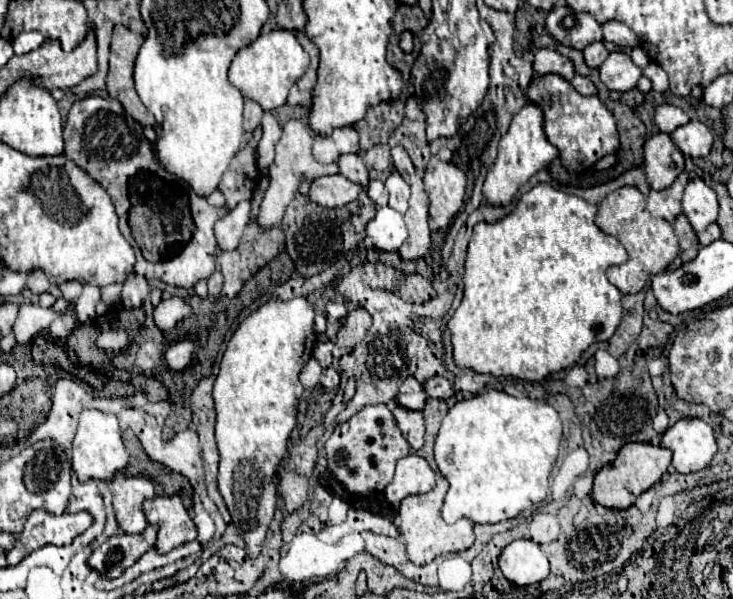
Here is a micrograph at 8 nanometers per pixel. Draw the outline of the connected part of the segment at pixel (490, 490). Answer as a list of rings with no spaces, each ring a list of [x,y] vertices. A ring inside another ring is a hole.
[[[495,389],[455,403],[445,415],[435,441],[437,467],[449,481],[449,491],[441,507],[443,521],[453,523],[457,519],[469,519],[473,523],[499,523],[541,503],[549,491],[549,475],[557,461],[559,445],[561,419],[547,403],[537,403],[527,397],[517,399]]]

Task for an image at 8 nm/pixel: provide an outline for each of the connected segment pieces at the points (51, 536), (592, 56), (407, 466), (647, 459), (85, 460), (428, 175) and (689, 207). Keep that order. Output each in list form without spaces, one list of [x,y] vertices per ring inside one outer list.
[[[37,509],[29,515],[25,529],[17,535],[15,549],[9,553],[9,565],[17,565],[23,557],[43,545],[69,545],[89,525],[93,525],[93,517],[85,511],[53,515],[45,509]]]
[[[597,41],[597,43],[591,43],[591,45],[587,45],[585,49],[583,49],[583,57],[585,57],[585,63],[587,63],[587,67],[591,67],[591,69],[595,69],[595,67],[599,67],[605,59],[607,59],[607,49],[603,47],[603,43],[601,41]]]
[[[409,453],[409,457],[397,461],[395,477],[385,487],[383,495],[391,505],[399,505],[409,495],[421,495],[431,491],[433,485],[435,485],[435,473],[431,471],[429,463],[417,453]]]
[[[629,443],[625,445],[619,453],[617,459],[611,465],[605,465],[597,475],[595,475],[595,485],[593,485],[593,501],[597,501],[603,507],[609,509],[627,509],[633,505],[637,495],[647,491],[651,485],[655,485],[661,475],[667,471],[671,463],[671,453],[665,447],[655,447],[651,443]]]
[[[85,409],[79,417],[77,435],[73,439],[73,471],[77,473],[79,481],[89,479],[113,479],[119,471],[125,469],[129,463],[129,453],[121,441],[121,429],[119,421],[113,413],[103,413],[97,409]]]
[[[433,155],[427,165],[423,183],[431,201],[429,217],[439,229],[445,229],[455,213],[463,207],[467,175],[453,163],[439,161]]]
[[[693,179],[685,187],[683,195],[683,213],[687,215],[695,233],[701,233],[717,219],[717,197],[713,189],[703,179]]]

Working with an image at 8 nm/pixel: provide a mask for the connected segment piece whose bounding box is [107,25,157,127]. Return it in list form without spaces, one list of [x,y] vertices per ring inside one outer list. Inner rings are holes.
[[[117,25],[113,31],[113,41],[111,41],[111,61],[109,61],[109,75],[107,75],[107,91],[113,99],[121,101],[125,111],[139,121],[141,125],[155,127],[157,121],[153,113],[141,103],[135,83],[133,83],[133,67],[137,53],[143,45],[145,37],[139,33],[133,33],[131,29]]]

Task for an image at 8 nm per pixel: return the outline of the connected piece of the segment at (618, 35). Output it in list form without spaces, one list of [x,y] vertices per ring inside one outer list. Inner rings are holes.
[[[609,21],[603,25],[603,39],[611,41],[617,47],[629,47],[631,49],[631,47],[639,45],[639,37],[619,21]]]

